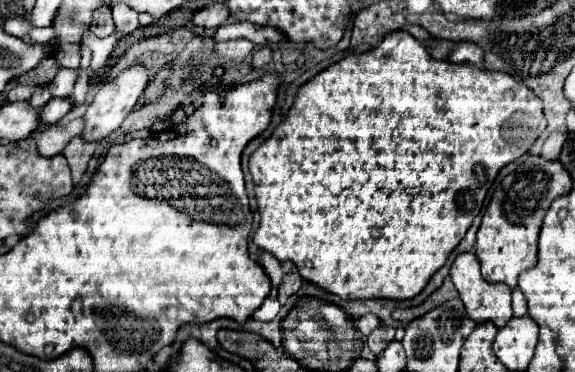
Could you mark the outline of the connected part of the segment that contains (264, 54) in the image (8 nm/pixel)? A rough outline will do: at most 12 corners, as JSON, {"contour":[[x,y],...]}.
{"contour":[[265,44],[253,52],[251,66],[261,68],[273,58],[273,50]]}

